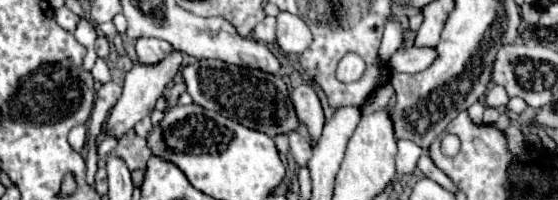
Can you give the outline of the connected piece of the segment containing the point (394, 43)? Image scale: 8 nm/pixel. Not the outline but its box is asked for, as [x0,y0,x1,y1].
[379,21,401,65]

